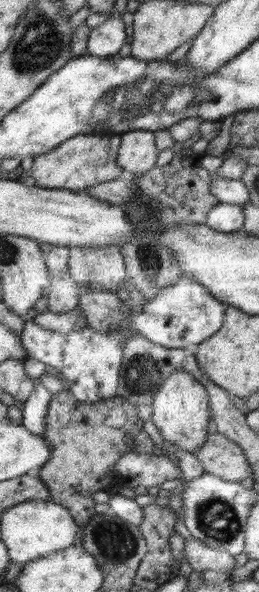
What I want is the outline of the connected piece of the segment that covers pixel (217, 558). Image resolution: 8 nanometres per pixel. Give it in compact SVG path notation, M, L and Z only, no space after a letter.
M192 537L186 539L185 545L184 559L192 566L193 571L200 573L204 570L214 570L226 573L236 569L235 557L224 551L216 551Z

